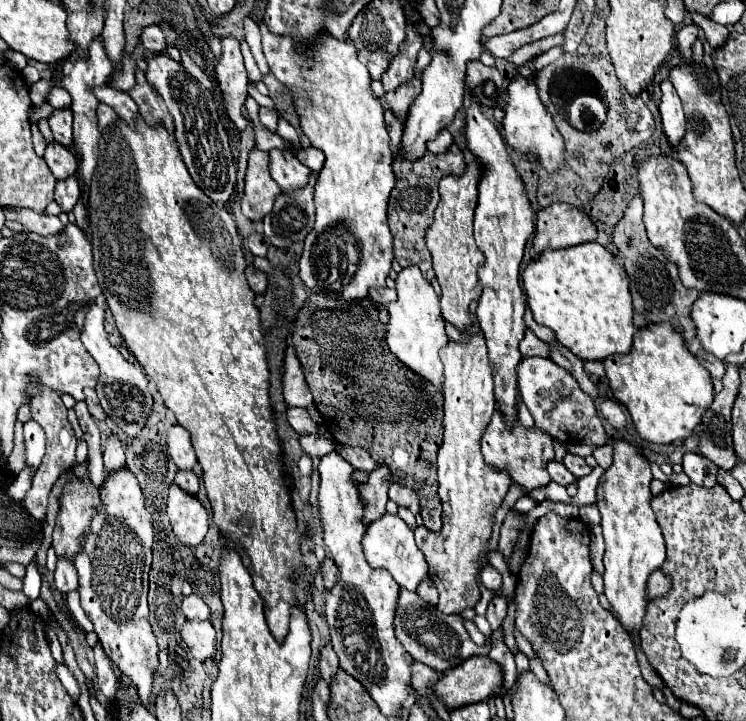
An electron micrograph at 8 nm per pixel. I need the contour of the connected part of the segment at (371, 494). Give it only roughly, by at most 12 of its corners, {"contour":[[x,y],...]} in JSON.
{"contour":[[378,465],[360,485],[364,521],[386,513],[392,469]]}

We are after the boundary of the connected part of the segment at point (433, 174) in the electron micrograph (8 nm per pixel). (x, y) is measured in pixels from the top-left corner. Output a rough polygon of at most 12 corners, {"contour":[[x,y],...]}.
{"contour":[[458,145],[418,161],[398,151],[388,201],[394,257],[432,281],[424,245],[438,181],[464,173]]}

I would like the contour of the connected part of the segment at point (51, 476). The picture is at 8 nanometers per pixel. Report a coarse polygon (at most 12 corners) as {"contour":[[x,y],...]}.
{"contour":[[58,393],[30,399],[46,455],[24,507],[44,519],[56,479],[76,465],[76,435]]}

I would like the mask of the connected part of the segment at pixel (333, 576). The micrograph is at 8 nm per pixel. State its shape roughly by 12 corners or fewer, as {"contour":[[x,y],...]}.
{"contour":[[330,557],[322,561],[324,587],[336,585],[340,571]]}

